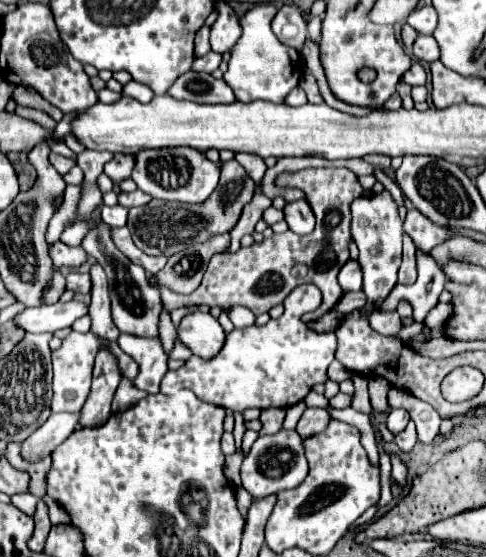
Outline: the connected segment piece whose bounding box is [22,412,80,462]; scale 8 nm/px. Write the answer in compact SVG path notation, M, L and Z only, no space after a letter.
M80 412L52 414L32 436L26 438L26 442L22 444L22 456L30 462L48 456L76 430L78 422L80 422Z

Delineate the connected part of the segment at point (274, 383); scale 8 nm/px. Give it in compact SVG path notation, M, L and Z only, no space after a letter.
M303 284L294 289L292 296L286 298L286 310L280 318L270 320L264 326L250 326L250 328L234 328L224 348L220 350L220 356L212 360L200 360L198 356L192 356L186 360L184 366L178 370L168 370L162 378L162 394L174 394L182 388L192 390L200 400L228 408L232 412L244 412L246 408L290 408L292 404L306 398L306 394L312 390L314 384L326 382L326 370L330 362L334 360L336 352L336 334L334 332L312 332L306 322L300 320L302 314L314 311L322 301L320 290L314 284Z

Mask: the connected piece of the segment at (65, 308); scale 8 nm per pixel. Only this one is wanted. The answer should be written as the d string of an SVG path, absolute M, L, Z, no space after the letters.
M58 302L58 304L46 304L38 308L26 308L22 314L18 314L14 320L18 326L22 326L26 333L42 334L54 333L62 328L70 328L78 318L88 314L86 302Z

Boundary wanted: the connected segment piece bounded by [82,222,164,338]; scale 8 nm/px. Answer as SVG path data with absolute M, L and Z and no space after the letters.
M102 222L96 230L92 230L84 240L82 248L98 260L98 264L106 270L108 282L110 282L110 300L112 300L112 318L114 324L118 326L120 332L128 332L132 336L154 336L158 338L158 322L160 314L164 312L164 306L160 304L160 292L152 288L144 276L144 268L132 264L126 256L122 256L120 250L116 250L112 238L110 238L110 228Z

